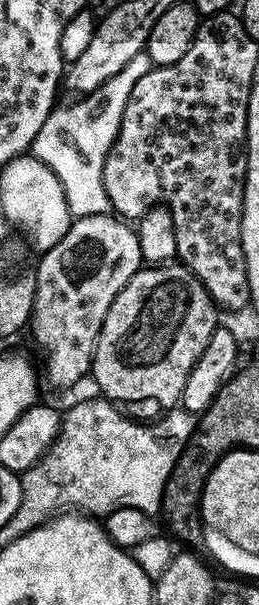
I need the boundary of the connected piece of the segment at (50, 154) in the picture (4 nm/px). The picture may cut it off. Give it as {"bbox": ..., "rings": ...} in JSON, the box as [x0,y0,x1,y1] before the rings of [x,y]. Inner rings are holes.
{"bbox":[30,51,153,217],"rings":[[[146,51],[137,54],[125,70],[113,74],[100,88],[86,93],[76,104],[68,108],[56,106],[51,109],[49,118],[45,118],[45,126],[37,134],[30,146],[30,151],[49,166],[61,182],[67,209],[72,217],[105,216],[112,211],[109,198],[103,185],[103,163],[119,133],[121,118],[125,114],[125,106],[133,94],[133,86],[153,65]],[[67,144],[83,160],[67,160]]]}

